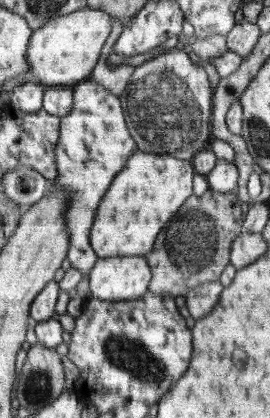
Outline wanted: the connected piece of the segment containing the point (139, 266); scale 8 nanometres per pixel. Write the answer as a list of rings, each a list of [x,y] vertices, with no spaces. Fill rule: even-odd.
[[[141,256],[98,258],[87,274],[92,298],[108,301],[139,299],[149,290],[151,268]]]

